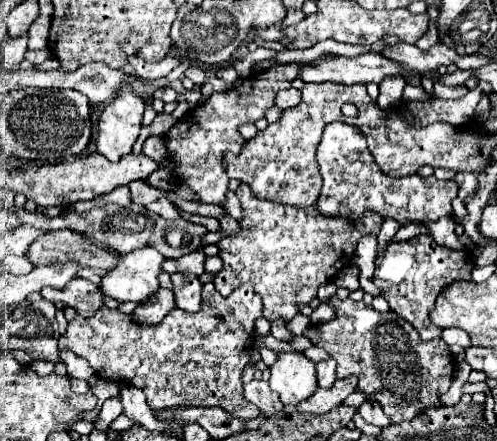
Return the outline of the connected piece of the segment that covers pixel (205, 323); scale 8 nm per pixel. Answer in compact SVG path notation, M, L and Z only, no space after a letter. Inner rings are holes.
M206 283L206 301L198 313L188 313L174 307L158 325L136 325L130 315L102 305L92 317L78 315L72 307L64 309L68 319L66 335L60 337L60 349L70 349L74 355L84 357L98 377L118 385L134 385L144 391L150 409L166 409L176 405L190 407L222 407L230 415L248 421L260 415L260 409L244 399L242 371L250 361L250 345L254 345L254 319L262 315L262 299L254 293L252 285L234 289L234 297L222 297L212 283Z

